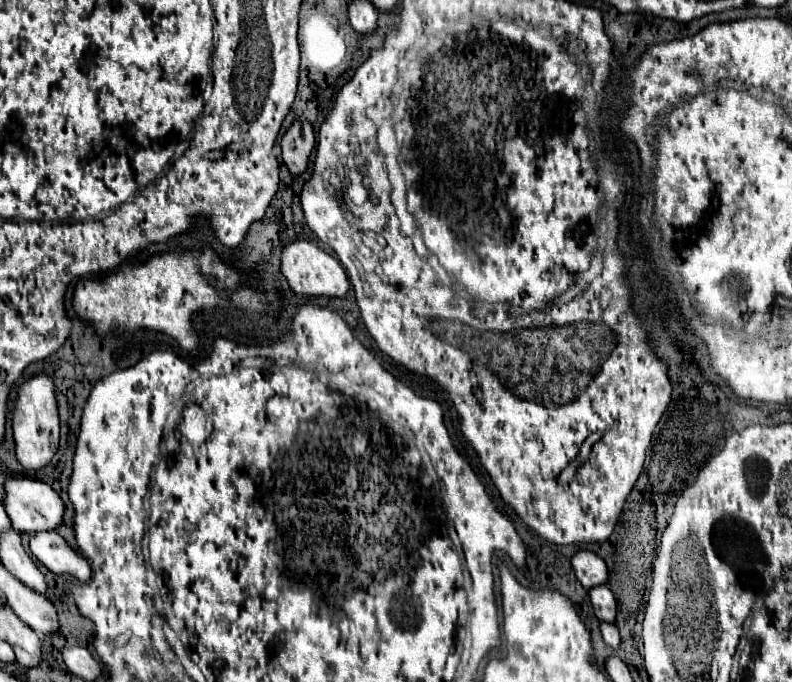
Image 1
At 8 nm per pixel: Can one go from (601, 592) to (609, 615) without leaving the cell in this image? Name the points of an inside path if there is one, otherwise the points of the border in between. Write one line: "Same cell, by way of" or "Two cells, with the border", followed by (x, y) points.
Same cell, by way of (607, 599), (613, 611)

